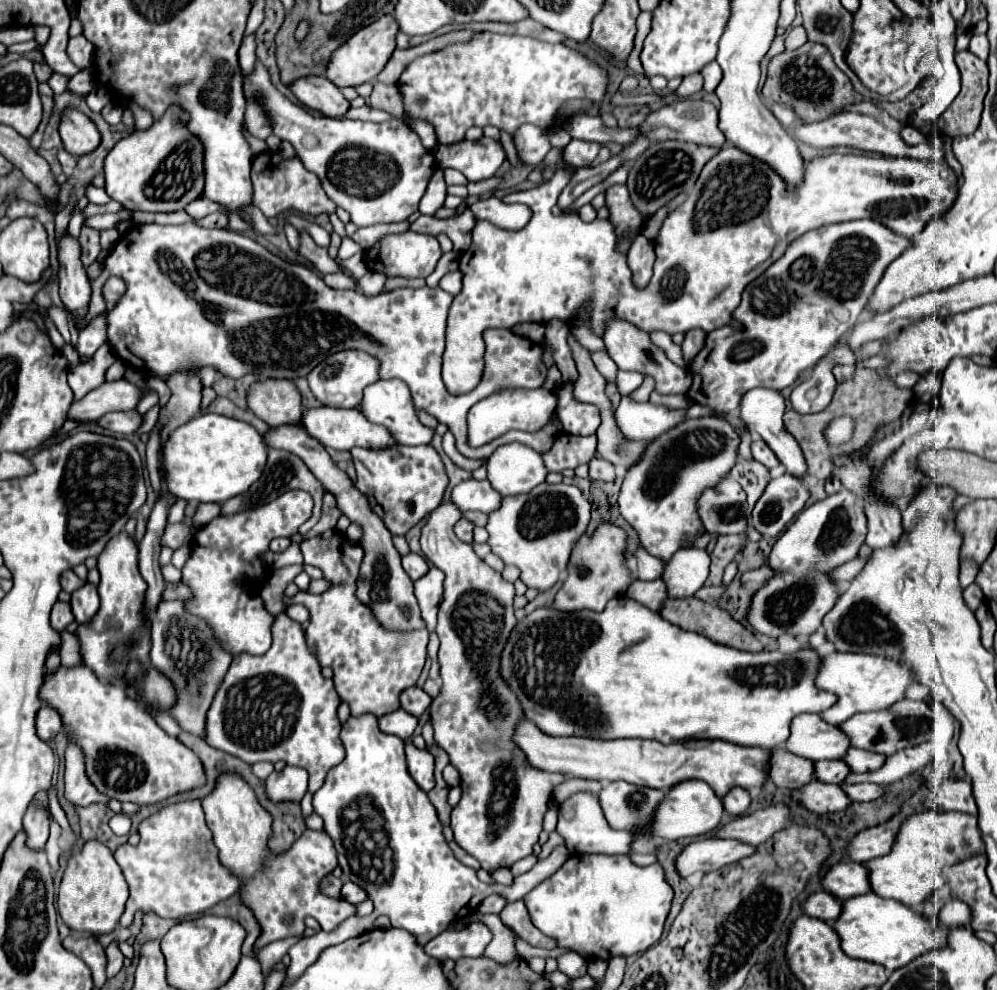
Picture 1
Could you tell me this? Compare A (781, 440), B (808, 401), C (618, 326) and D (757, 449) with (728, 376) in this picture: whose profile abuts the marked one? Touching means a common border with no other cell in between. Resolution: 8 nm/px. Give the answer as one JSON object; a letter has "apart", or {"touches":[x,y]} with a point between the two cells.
{"A":{"touches":[753,389]},"B":{"touches":[818,362]},"C":{"touches":[689,372]},"D":"apart"}

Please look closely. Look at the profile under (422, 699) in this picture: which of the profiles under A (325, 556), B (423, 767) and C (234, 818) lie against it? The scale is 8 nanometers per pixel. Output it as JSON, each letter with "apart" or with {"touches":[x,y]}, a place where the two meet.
{"A":{"touches":[402,692]},"B":"apart","C":"apart"}

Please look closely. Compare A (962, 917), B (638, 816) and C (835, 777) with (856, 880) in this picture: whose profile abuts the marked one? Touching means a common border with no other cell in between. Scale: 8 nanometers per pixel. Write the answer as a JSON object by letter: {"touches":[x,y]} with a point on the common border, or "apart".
{"A":"apart","B":"apart","C":"apart"}

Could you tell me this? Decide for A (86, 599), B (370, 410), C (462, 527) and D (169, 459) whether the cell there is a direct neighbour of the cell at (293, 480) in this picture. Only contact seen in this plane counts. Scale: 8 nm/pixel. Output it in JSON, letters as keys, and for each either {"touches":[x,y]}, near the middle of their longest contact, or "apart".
{"A":"apart","B":"apart","C":"apart","D":{"touches":[254,482]}}

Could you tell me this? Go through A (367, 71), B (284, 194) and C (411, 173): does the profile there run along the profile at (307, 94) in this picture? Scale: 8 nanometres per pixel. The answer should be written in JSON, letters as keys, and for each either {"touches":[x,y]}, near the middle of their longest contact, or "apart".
{"A":{"touches":[332,82]},"B":"apart","C":{"touches":[316,112]}}

